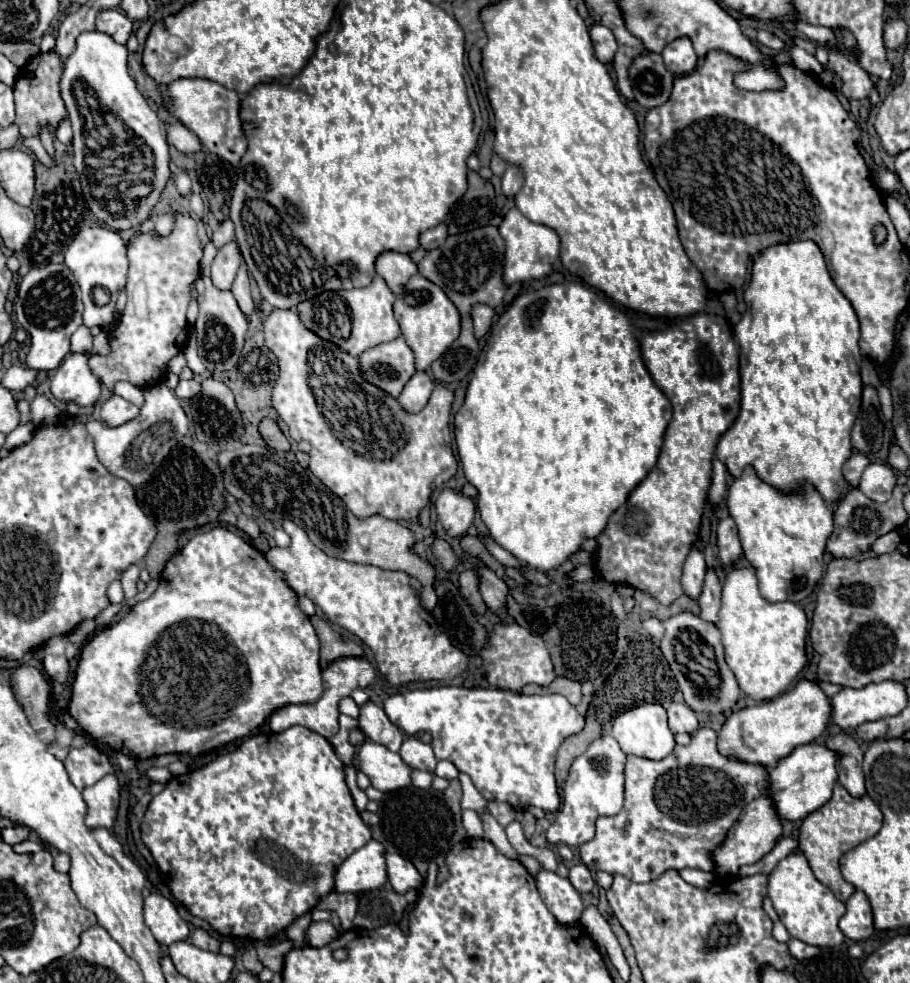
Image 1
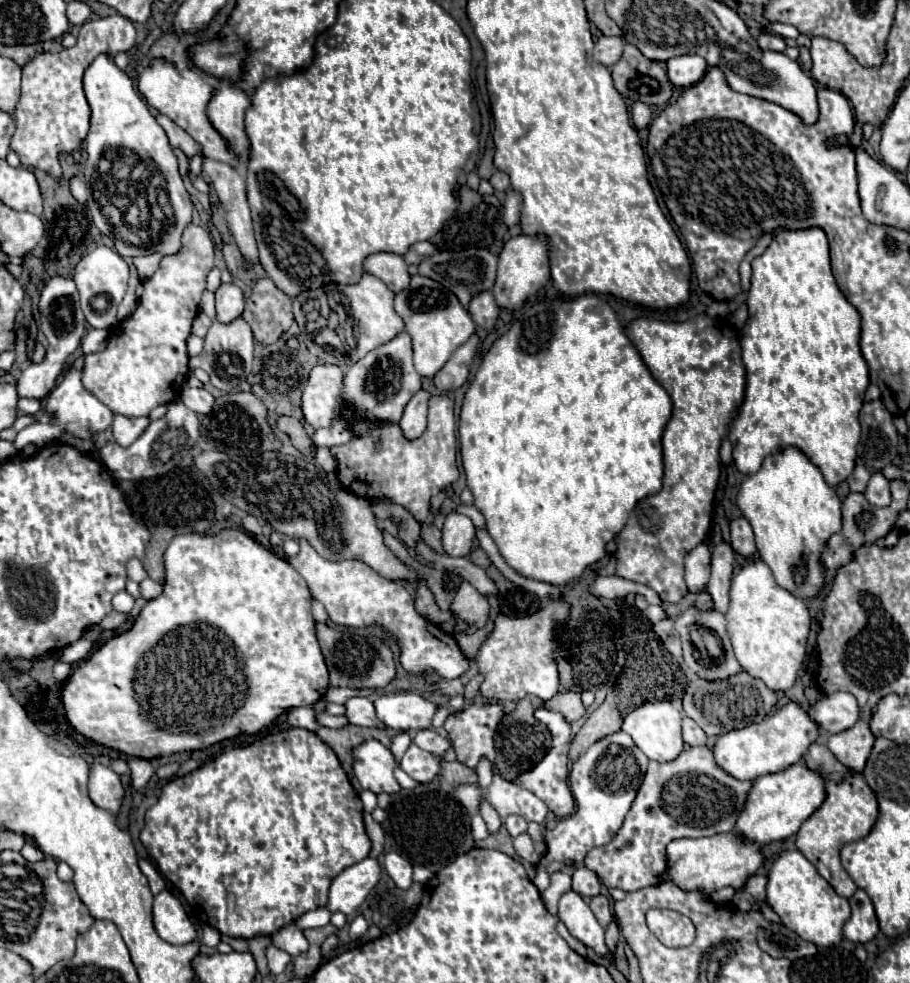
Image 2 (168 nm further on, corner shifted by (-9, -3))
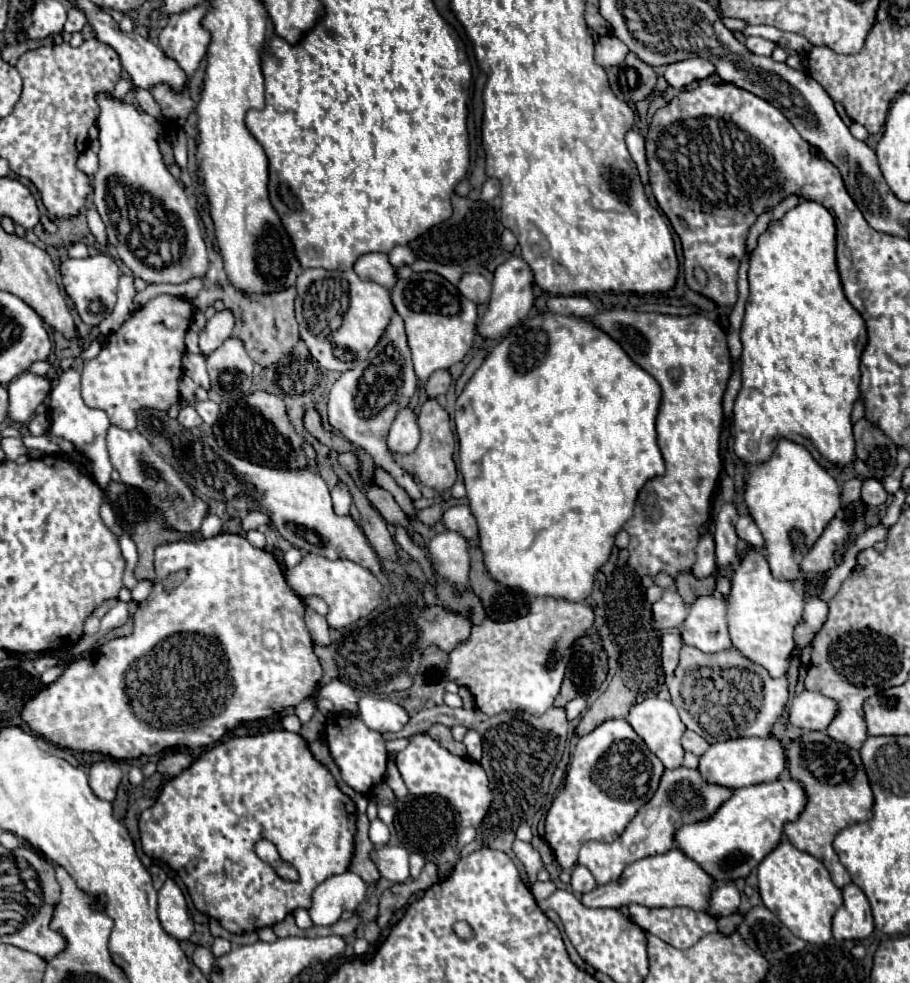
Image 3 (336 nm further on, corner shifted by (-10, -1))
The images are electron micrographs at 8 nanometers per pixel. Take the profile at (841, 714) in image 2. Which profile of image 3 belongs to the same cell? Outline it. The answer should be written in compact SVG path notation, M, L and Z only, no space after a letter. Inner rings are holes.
M802 691L792 699L788 707L790 723L804 731L824 731L834 719L836 711L838 705L834 705L830 697L824 697L814 691Z

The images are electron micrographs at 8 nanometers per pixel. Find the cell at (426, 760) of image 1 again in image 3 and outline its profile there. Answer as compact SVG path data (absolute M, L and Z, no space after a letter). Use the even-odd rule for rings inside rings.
M428 733L410 737L408 747L396 755L396 765L410 795L440 795L448 799L460 815L460 827L478 827L482 817L488 813L492 793L488 789L488 777L482 765L450 753Z

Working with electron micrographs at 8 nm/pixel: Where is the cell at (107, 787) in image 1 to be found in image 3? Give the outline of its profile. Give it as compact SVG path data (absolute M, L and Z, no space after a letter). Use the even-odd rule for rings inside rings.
M110 761L94 763L90 767L88 777L90 777L90 787L96 797L100 797L104 801L114 801L116 789L122 779L122 771L114 763L110 763Z

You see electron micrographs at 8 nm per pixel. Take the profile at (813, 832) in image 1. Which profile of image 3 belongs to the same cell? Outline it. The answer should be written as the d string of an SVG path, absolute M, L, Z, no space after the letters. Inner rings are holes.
M804 731L798 739L790 741L786 755L788 773L792 779L802 783L808 801L800 817L784 825L784 833L794 847L814 855L824 863L836 887L844 887L850 883L850 875L840 865L832 841L840 829L862 823L872 815L874 797L868 785L868 777L864 775L862 759L856 749L830 739L824 731Z

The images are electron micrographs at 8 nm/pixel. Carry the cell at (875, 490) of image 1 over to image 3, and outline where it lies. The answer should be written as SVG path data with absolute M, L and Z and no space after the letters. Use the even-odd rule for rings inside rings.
M866 479L862 483L862 503L868 505L868 507L876 507L876 505L882 505L886 501L888 493L884 491L882 483L880 481L874 481L874 479Z

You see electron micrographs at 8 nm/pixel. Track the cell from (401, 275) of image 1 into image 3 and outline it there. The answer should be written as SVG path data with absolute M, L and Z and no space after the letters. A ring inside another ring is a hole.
M366 253L360 255L354 263L354 271L360 279L366 281L374 281L386 289L392 289L398 281L394 267L390 265L388 257L384 253Z

